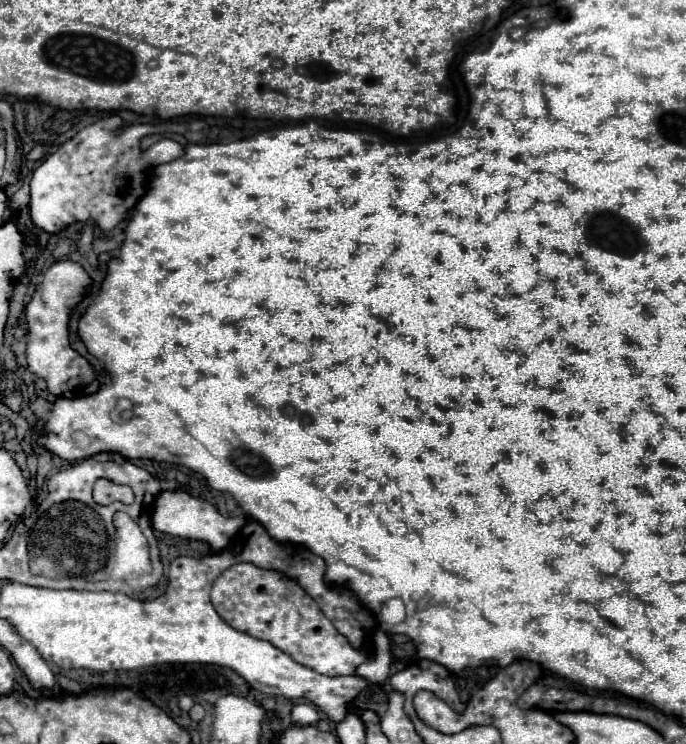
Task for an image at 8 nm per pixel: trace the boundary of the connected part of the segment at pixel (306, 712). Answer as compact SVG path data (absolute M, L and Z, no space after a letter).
M302 703L302 705L296 705L292 709L292 721L296 725L314 725L314 723L318 723L318 719L320 719L318 711L312 705Z

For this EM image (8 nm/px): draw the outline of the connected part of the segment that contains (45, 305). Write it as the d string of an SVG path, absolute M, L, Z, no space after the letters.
M56 261L44 273L42 283L36 285L36 291L26 305L26 361L28 369L46 381L48 391L56 397L84 397L96 393L100 383L90 367L90 363L80 357L68 343L68 317L72 307L82 299L82 295L90 289L90 277L82 269L80 263L74 261Z

